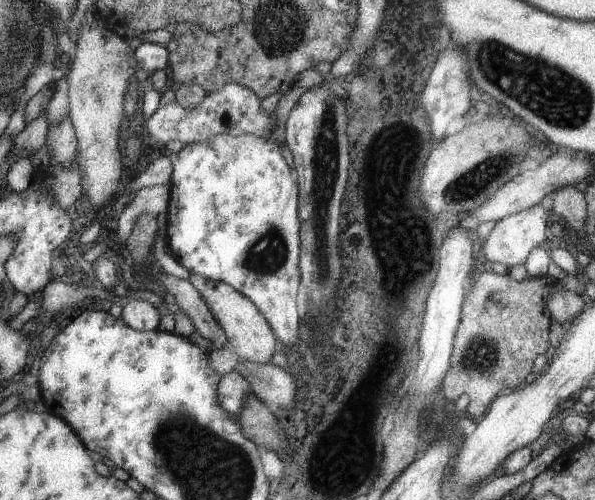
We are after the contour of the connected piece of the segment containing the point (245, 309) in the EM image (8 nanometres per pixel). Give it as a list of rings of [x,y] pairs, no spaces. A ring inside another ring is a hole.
[[[188,273],[187,281],[199,292],[209,311],[225,332],[225,346],[222,349],[213,349],[207,354],[212,370],[222,376],[234,369],[238,361],[270,363],[277,338],[272,336],[270,324],[266,324],[267,320],[260,316],[261,312],[256,310],[255,303],[250,302],[227,283],[216,282],[192,273]]]

